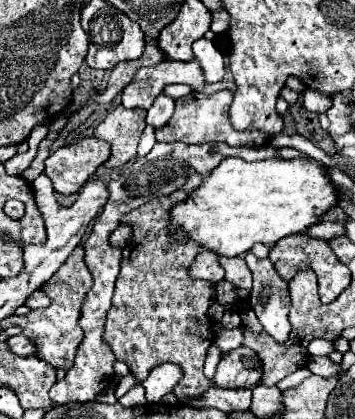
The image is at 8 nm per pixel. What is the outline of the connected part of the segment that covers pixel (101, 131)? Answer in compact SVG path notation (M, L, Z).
M119 105L95 127L95 137L105 139L111 145L105 167L115 169L137 157L137 143L145 125L143 109L125 109Z

